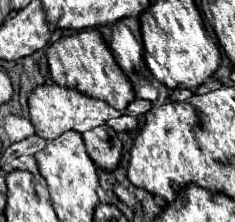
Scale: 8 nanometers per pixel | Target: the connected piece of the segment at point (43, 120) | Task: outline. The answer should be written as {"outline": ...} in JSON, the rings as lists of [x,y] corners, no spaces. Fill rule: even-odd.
{"outline":[[[57,83],[39,85],[29,95],[29,119],[35,127],[35,133],[43,139],[57,139],[61,133],[65,133],[69,129],[85,133],[89,129],[95,129],[95,127],[107,123],[113,117],[119,117],[119,115],[121,115],[121,111],[113,109],[105,101],[87,97],[87,95],[75,91],[75,89],[61,87]]]}

